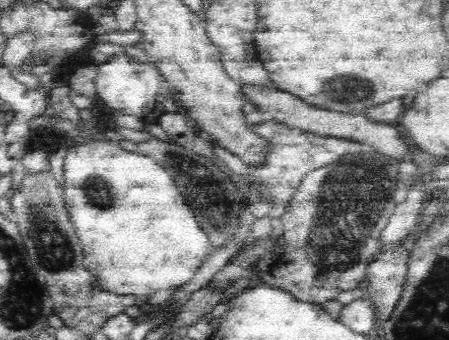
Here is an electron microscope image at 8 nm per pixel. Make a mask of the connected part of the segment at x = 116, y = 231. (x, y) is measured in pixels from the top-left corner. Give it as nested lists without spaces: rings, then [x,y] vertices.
[[[101,131],[92,133],[86,144],[68,146],[63,170],[65,205],[82,242],[83,264],[102,290],[146,300],[156,290],[179,289],[194,278],[210,242],[184,204],[170,171],[148,156],[124,150],[114,135]]]

